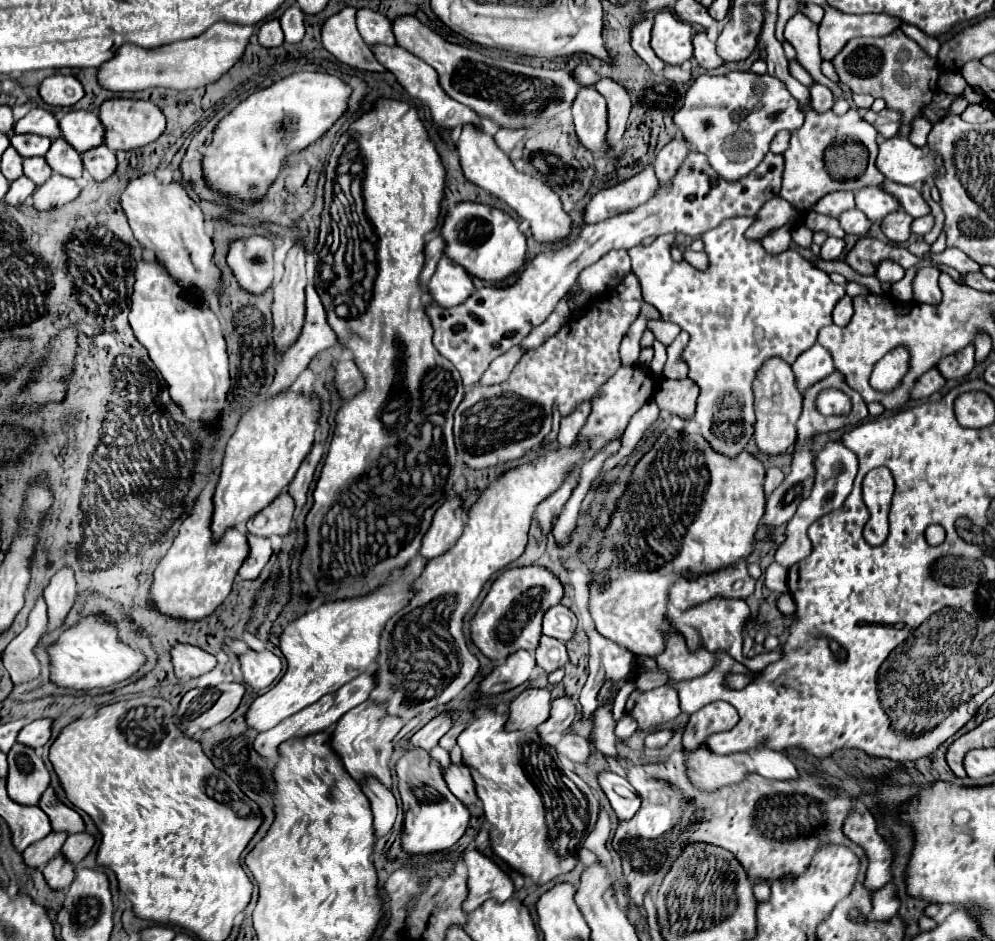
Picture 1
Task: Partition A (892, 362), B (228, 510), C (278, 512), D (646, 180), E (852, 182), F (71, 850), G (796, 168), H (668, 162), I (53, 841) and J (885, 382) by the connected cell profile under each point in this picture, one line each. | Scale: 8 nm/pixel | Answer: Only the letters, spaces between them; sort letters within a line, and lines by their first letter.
A J
B
C
D
E G
F
H
I

